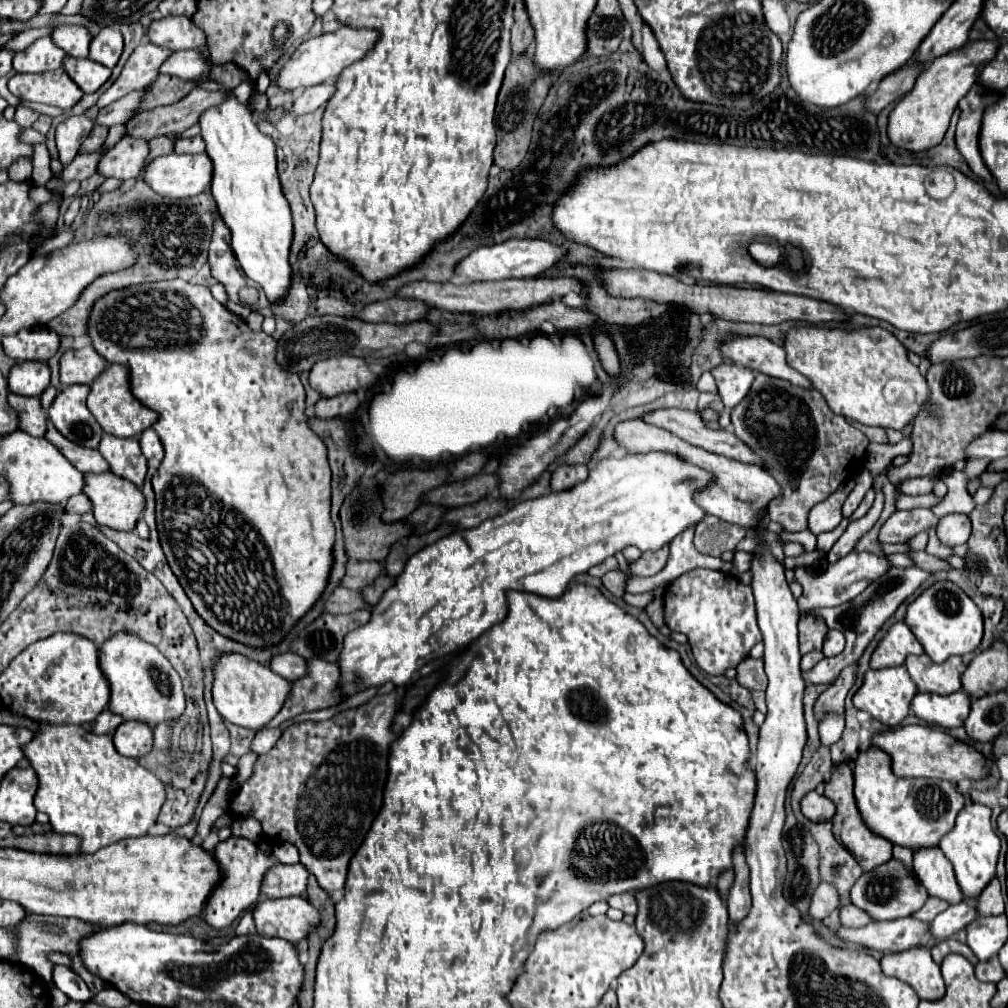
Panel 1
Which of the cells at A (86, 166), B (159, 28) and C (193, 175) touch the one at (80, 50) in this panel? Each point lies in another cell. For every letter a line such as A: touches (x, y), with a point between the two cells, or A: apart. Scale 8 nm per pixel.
A: apart
B: apart
C: apart

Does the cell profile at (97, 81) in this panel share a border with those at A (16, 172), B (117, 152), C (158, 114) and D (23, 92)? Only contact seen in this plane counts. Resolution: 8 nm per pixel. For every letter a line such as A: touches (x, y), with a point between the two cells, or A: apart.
A: apart
B: apart
C: apart
D: touches (73, 81)

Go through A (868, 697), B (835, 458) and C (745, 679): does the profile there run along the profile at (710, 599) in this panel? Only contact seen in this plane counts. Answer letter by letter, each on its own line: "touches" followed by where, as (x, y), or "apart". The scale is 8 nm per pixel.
A: apart
B: apart
C: touches (742, 661)

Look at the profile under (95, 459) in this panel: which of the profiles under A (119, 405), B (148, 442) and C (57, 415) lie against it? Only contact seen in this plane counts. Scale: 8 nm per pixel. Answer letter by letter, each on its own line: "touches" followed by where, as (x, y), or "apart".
A: apart
B: apart
C: touches (68, 438)

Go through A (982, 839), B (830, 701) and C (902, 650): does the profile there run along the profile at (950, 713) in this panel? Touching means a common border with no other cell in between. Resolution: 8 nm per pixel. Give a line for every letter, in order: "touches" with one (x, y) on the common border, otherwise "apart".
A: apart
B: apart
C: apart

